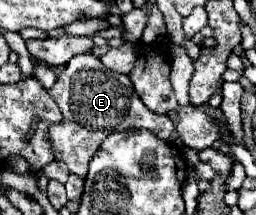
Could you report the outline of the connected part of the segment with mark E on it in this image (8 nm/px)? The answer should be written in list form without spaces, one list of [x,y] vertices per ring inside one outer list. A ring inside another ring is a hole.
[[[93,54],[73,56],[63,68],[63,72],[59,74],[49,94],[57,102],[63,114],[63,120],[53,124],[47,132],[49,142],[51,142],[51,152],[55,154],[55,160],[65,162],[69,172],[77,174],[79,178],[87,176],[91,158],[95,156],[101,142],[111,132],[145,128],[145,130],[151,130],[157,138],[169,140],[171,130],[173,130],[173,122],[169,120],[169,116],[159,116],[157,112],[151,112],[139,100],[129,76],[117,74],[105,68],[101,60]]]

